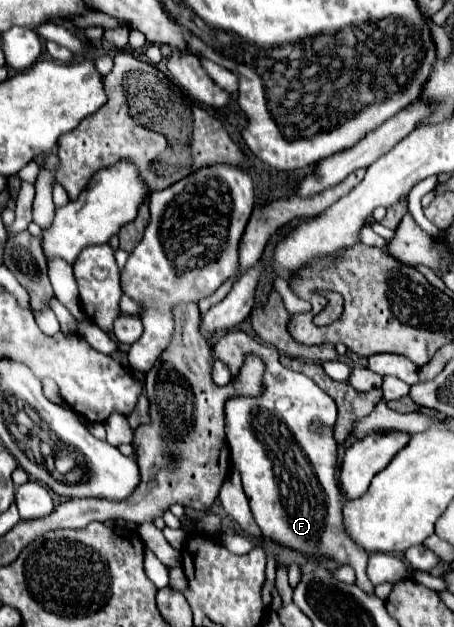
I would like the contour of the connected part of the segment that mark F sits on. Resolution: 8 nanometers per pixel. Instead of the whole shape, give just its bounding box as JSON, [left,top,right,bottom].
[212,330,374,594]

